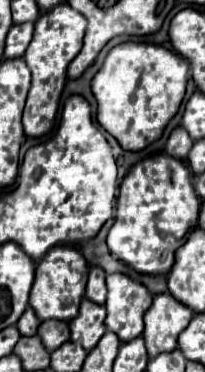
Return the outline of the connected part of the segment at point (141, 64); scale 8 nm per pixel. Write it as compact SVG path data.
M124 42L114 46L92 80L98 102L98 124L112 134L122 150L144 150L158 140L166 124L178 112L188 84L188 60L164 46L144 42Z

